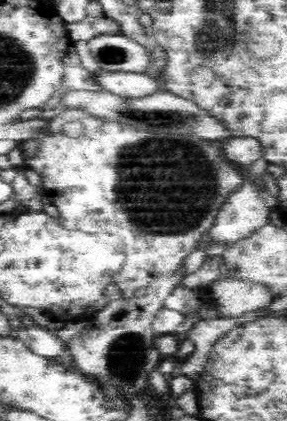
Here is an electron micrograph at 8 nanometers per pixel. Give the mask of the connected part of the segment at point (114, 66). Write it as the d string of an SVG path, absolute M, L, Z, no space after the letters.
M121 33L99 35L87 47L104 73L145 73L152 65L147 48Z

